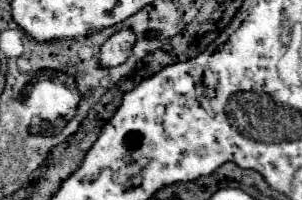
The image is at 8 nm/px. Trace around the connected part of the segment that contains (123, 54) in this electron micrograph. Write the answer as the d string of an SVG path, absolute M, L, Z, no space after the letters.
M123 29L119 33L115 33L111 39L107 39L101 45L101 53L99 53L99 65L101 67L117 67L121 63L127 61L127 57L131 55L131 49L135 45L135 35L129 29Z

